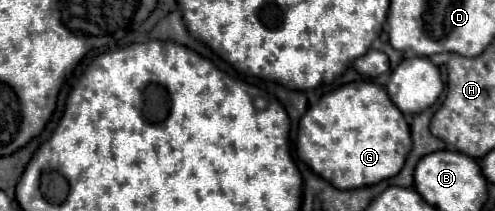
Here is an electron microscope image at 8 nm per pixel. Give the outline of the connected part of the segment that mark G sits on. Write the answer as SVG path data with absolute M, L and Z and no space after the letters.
M358 80L340 86L300 118L298 158L340 190L362 188L392 178L412 148L410 128L386 96L384 86Z

